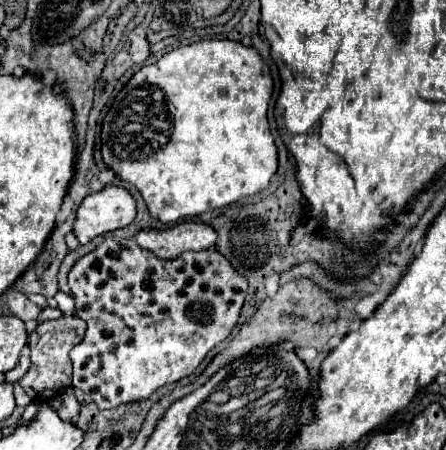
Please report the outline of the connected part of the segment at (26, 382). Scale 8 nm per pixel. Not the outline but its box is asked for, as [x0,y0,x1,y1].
[19,315,85,403]

